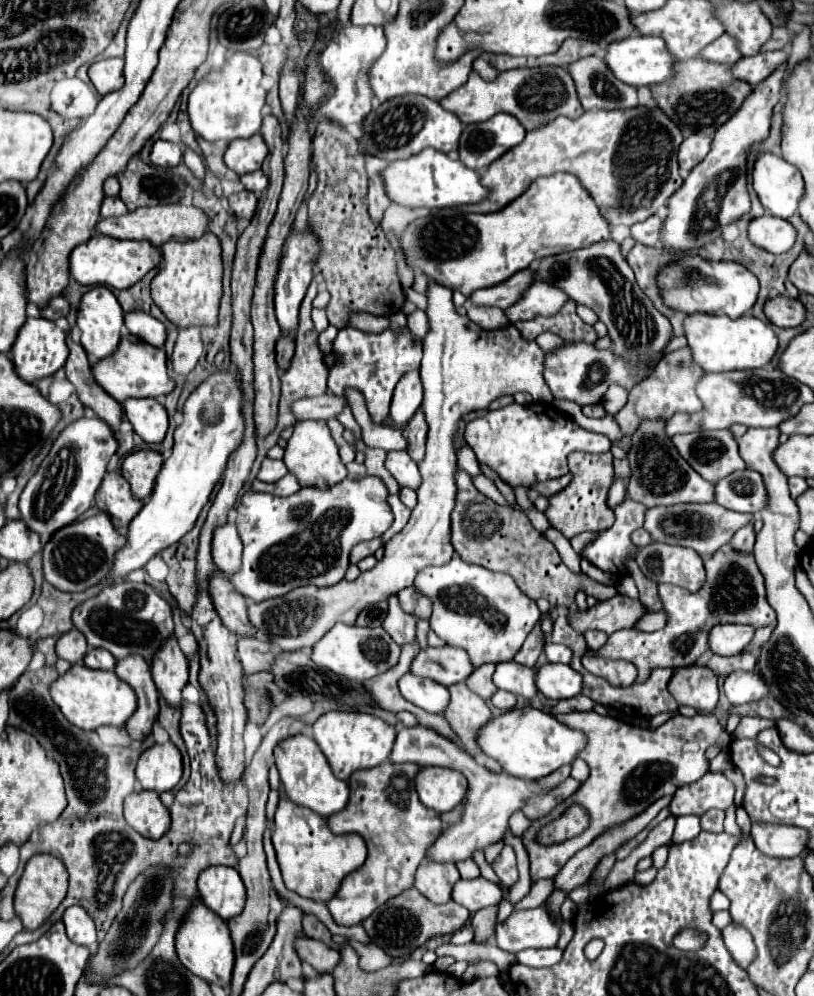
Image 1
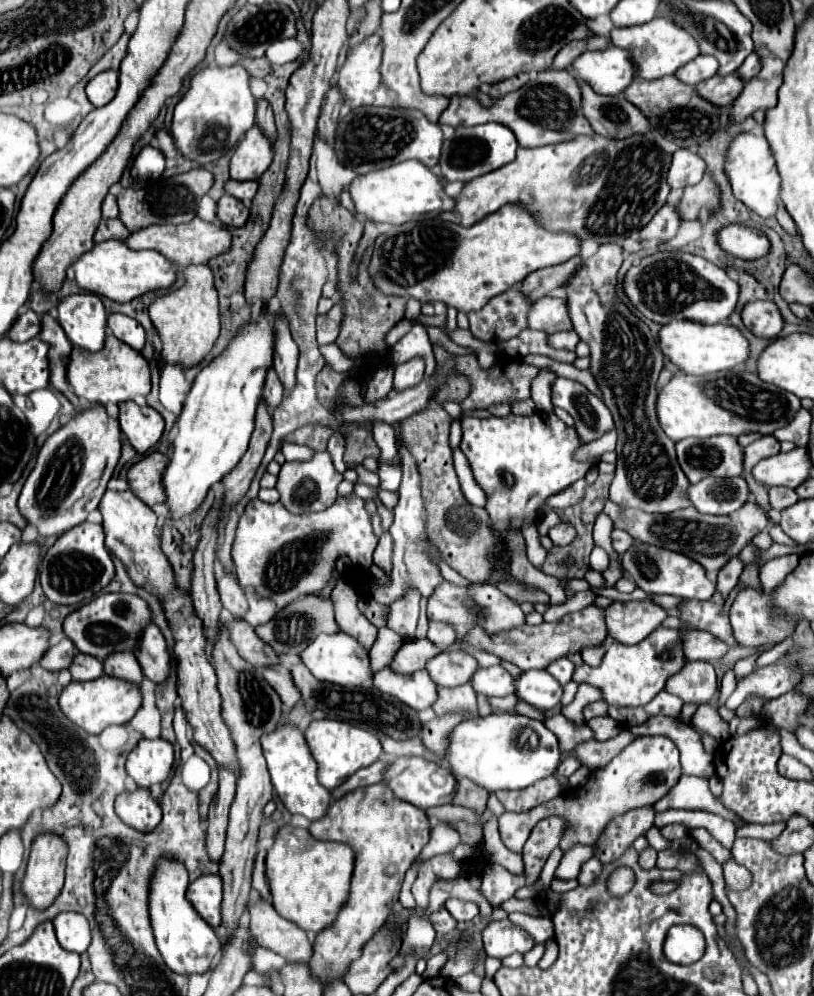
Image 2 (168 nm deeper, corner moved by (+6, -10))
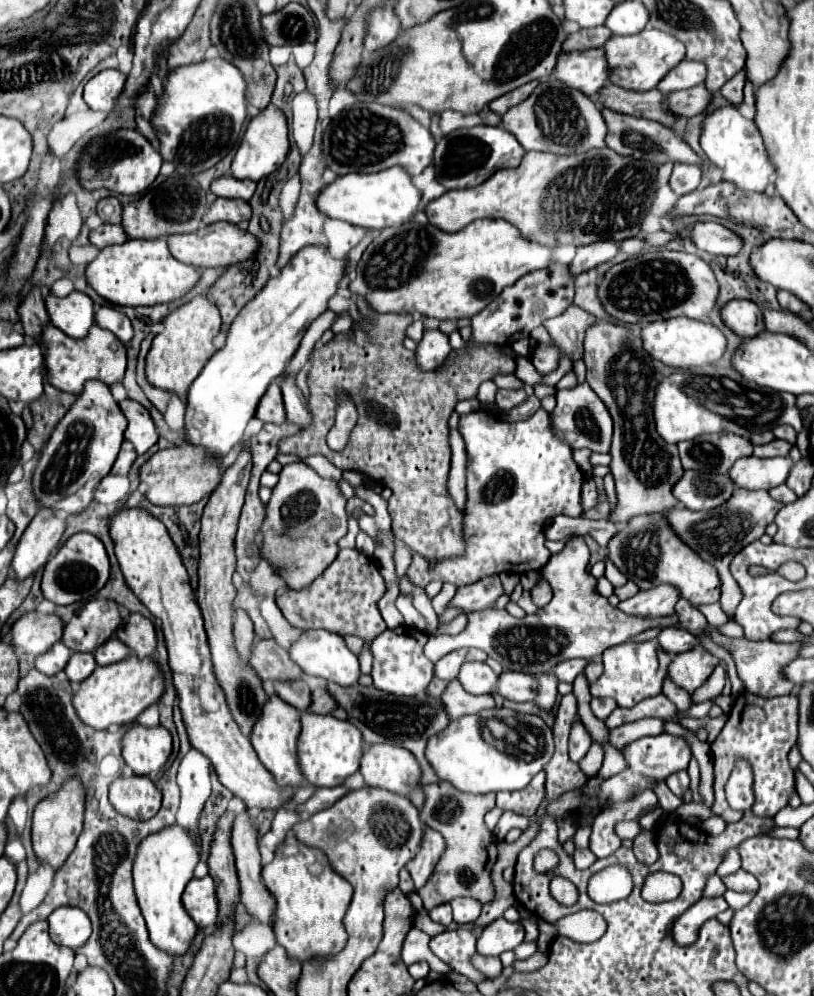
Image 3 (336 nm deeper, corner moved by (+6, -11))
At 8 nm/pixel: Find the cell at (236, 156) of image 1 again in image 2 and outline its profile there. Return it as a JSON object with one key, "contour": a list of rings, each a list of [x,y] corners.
{"contour":[[[255,125],[239,141],[231,157],[231,179],[259,179],[273,161],[271,141]]]}

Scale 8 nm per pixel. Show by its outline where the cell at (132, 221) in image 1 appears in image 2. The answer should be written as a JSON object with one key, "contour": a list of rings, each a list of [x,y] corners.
{"contour":[[[195,217],[193,221],[189,221],[185,225],[149,225],[145,229],[131,233],[123,243],[131,249],[159,251],[171,263],[185,267],[185,265],[193,265],[193,263],[207,263],[211,257],[225,253],[229,249],[229,243],[231,243],[231,233],[223,225],[205,223],[199,217]]]}

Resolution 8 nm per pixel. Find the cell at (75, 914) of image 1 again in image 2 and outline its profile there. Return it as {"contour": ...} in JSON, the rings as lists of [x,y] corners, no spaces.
{"contour":[[[59,913],[53,919],[57,941],[65,951],[83,953],[91,943],[91,929],[81,913]]]}

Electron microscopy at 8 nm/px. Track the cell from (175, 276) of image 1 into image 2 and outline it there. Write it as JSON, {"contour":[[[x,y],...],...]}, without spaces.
{"contour":[[[207,263],[183,267],[185,285],[167,291],[149,305],[149,317],[161,337],[161,359],[165,363],[181,363],[185,367],[197,365],[207,357],[219,337],[219,301],[213,285],[213,271]]]}

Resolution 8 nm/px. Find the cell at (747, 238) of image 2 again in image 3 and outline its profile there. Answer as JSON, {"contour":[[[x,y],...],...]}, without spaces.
{"contour":[[[695,222],[689,228],[693,244],[715,256],[735,256],[741,250],[741,238],[717,222]]]}

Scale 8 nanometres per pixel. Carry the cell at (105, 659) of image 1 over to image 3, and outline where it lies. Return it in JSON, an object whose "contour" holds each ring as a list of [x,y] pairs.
{"contour":[[[77,652],[77,654],[73,654],[69,658],[69,664],[65,666],[65,674],[67,674],[67,678],[71,682],[83,682],[85,678],[91,676],[91,672],[95,670],[95,666],[97,666],[97,662],[95,662],[93,654],[81,654],[81,652]]]}

